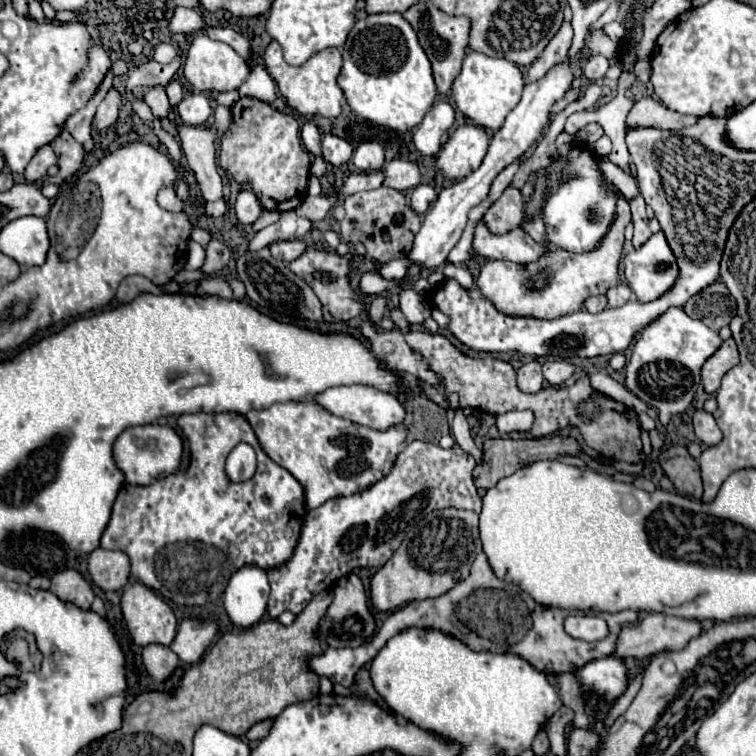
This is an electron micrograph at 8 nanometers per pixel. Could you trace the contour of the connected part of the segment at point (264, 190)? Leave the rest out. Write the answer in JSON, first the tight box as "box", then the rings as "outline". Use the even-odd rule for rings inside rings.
{"box":[219,97,311,211],"outline":[[[243,97],[233,105],[233,123],[221,139],[219,163],[237,183],[253,187],[267,211],[295,209],[305,197],[311,157],[301,143],[299,125],[293,115],[279,113],[259,99]]]}

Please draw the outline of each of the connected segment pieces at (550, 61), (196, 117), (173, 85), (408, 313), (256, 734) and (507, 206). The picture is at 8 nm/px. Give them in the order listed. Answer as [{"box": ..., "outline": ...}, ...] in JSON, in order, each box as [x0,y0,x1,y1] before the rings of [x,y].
[{"box":[527,23,573,83],"outline":[[[563,23],[559,33],[549,41],[549,45],[545,47],[545,51],[533,61],[533,65],[527,71],[527,83],[535,83],[539,79],[543,79],[555,65],[561,65],[567,57],[567,49],[571,45],[571,37],[573,37],[573,29],[571,23]]]},{"box":[177,93,213,125],"outline":[[[191,93],[177,105],[177,113],[187,125],[203,125],[213,111],[209,99],[203,93]]]},{"box":[165,79,183,107],"outline":[[[173,79],[165,89],[167,89],[167,95],[169,95],[171,107],[173,107],[173,103],[179,103],[183,99],[182,84],[179,81]]]},{"box":[399,285,431,325],"outline":[[[409,285],[401,287],[399,301],[401,301],[399,309],[405,313],[405,317],[407,317],[407,321],[411,325],[419,325],[419,323],[423,323],[431,315],[429,303],[419,293],[415,293]]]},{"box":[247,719,273,741],"outline":[[[263,719],[263,721],[255,723],[255,725],[247,731],[247,739],[249,739],[249,741],[261,741],[261,739],[265,739],[265,737],[271,733],[271,727],[273,727],[273,719]]]},{"box":[483,187,525,233],"outline":[[[507,187],[505,193],[487,209],[483,221],[493,233],[505,233],[519,227],[523,219],[523,209],[525,201],[521,197],[521,191],[515,187]]]}]

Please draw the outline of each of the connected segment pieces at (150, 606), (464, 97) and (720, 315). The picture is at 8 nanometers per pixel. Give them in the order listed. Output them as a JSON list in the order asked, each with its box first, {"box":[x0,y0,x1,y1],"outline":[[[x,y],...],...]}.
[{"box":[121,583,177,645],"outline":[[[135,583],[121,593],[121,609],[135,645],[171,645],[177,633],[173,609],[149,587]]]},{"box":[453,51,525,131],"outline":[[[469,51],[463,59],[463,69],[453,81],[453,99],[465,117],[485,129],[497,131],[507,113],[521,101],[525,81],[519,67],[503,57],[487,57],[477,51]]]},{"box":[683,279,737,331],"outline":[[[719,279],[693,295],[683,309],[691,319],[703,321],[713,331],[719,331],[721,327],[729,325],[729,321],[737,313],[735,299],[729,295],[727,287]]]}]

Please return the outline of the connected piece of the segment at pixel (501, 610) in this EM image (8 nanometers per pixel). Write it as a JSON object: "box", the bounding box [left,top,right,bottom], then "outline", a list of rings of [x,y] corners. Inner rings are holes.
{"box":[309,553,639,687],"outline":[[[479,553],[471,565],[471,575],[457,583],[451,591],[447,591],[441,597],[435,599],[423,599],[423,601],[411,601],[405,607],[397,609],[379,629],[379,633],[373,637],[371,643],[351,649],[325,649],[323,655],[313,657],[309,661],[309,667],[319,675],[327,677],[331,681],[341,683],[343,687],[349,687],[355,679],[355,673],[369,663],[379,649],[399,631],[409,627],[431,627],[441,629],[461,641],[465,641],[475,651],[491,651],[491,653],[515,653],[521,655],[525,661],[529,661],[535,669],[541,673],[573,673],[585,663],[593,659],[601,659],[605,655],[611,655],[615,651],[621,623],[625,621],[637,621],[639,615],[635,611],[619,611],[619,613],[603,613],[603,619],[609,625],[609,635],[603,641],[587,643],[569,637],[563,631],[563,619],[567,617],[565,609],[553,609],[539,605],[533,601],[527,593],[523,593],[519,587],[509,585],[495,577],[487,557]],[[619,629],[619,631],[617,631]]]}

